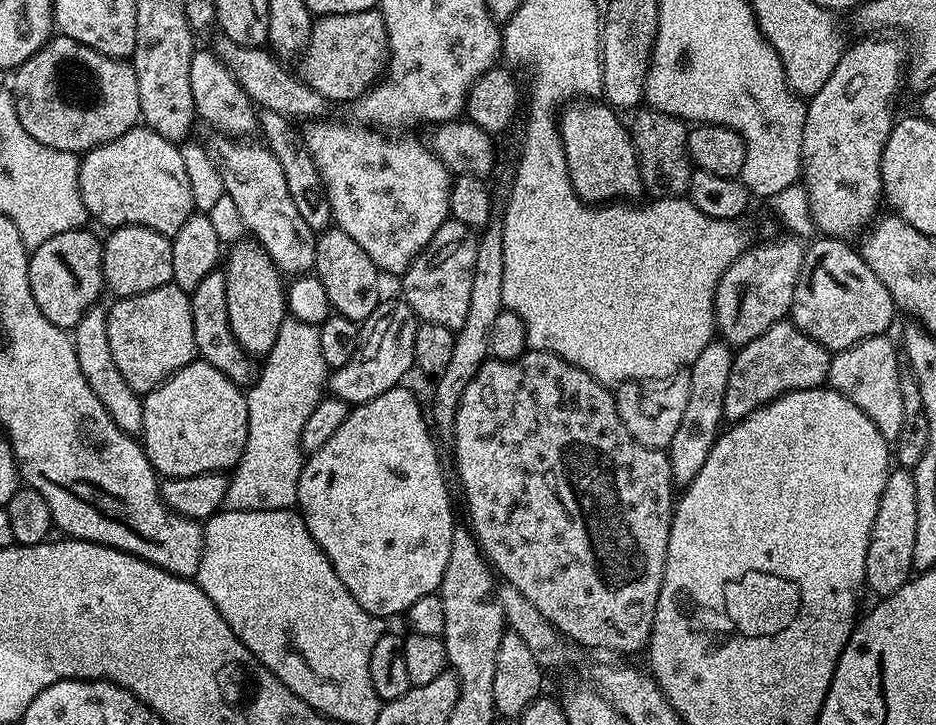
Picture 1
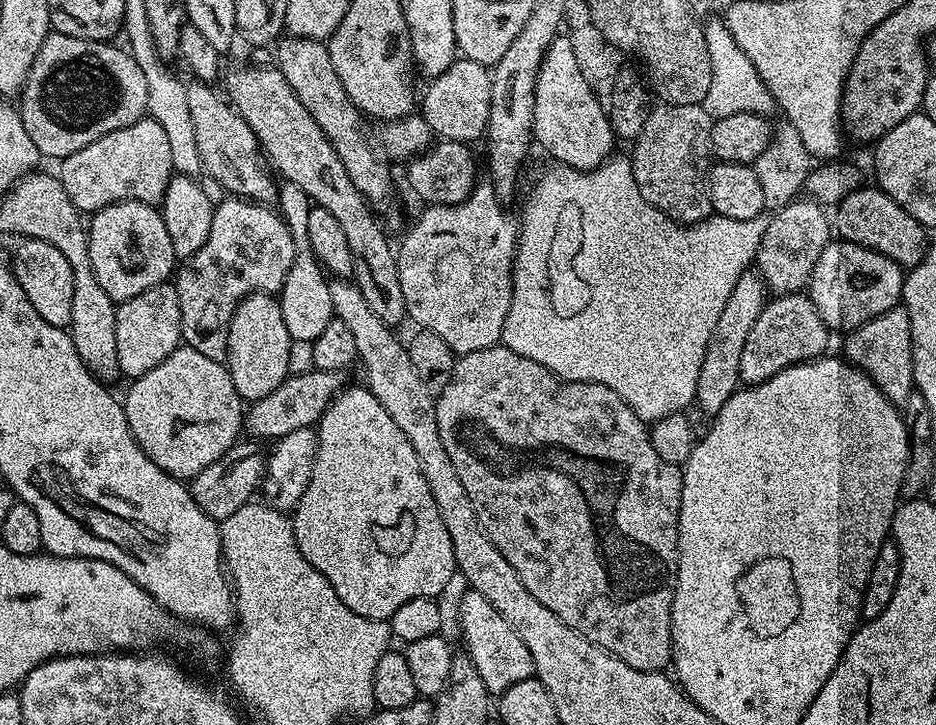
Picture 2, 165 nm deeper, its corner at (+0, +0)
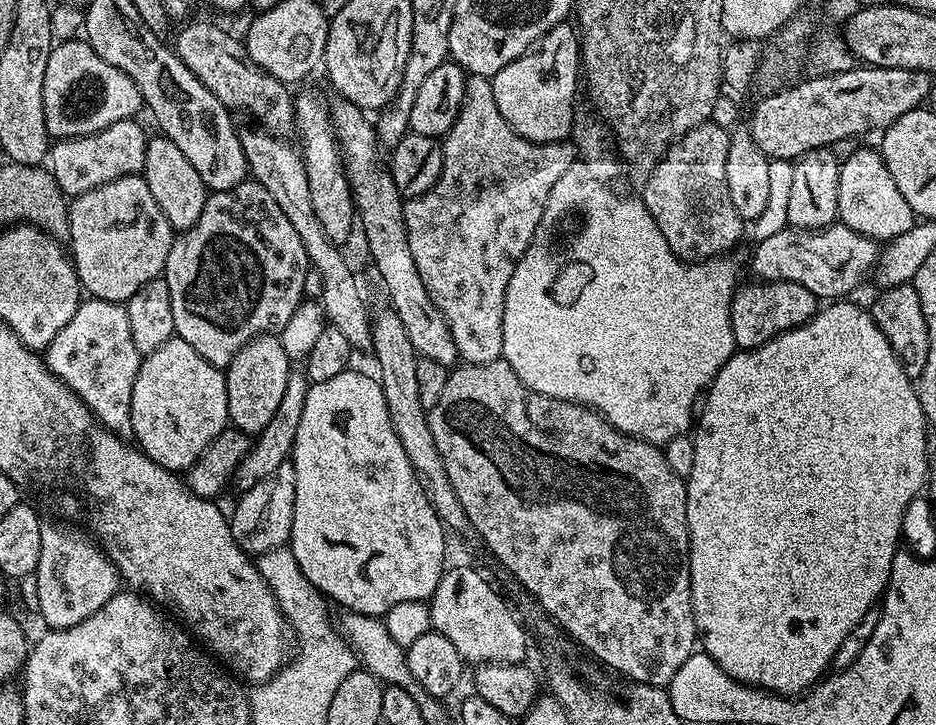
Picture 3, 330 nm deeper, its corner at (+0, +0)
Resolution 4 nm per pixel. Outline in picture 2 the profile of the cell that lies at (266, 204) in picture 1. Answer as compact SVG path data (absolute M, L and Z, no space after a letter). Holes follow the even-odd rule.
M192 78L187 81L187 86L186 102L190 106L190 118L194 122L194 139L198 141L198 154L204 163L205 173L211 179L217 180L225 193L233 197L271 205L278 196L277 177L266 163L264 153L260 151L260 143L254 130L246 126L243 118L219 91L216 93L212 89L211 83Z

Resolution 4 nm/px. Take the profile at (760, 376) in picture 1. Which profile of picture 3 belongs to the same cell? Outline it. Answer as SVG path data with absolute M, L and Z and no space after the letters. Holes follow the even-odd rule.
M762 280L741 283L735 289L730 306L730 326L734 330L737 349L757 348L783 332L802 326L818 311L818 298L793 280Z

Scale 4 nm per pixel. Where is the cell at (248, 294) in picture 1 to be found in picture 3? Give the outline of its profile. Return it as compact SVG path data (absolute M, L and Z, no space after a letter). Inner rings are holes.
M279 335L256 336L246 346L242 346L242 350L229 362L224 372L231 427L253 438L259 437L266 426L270 426L274 414L278 414L278 406L282 406L282 394L286 394L289 371L290 361Z

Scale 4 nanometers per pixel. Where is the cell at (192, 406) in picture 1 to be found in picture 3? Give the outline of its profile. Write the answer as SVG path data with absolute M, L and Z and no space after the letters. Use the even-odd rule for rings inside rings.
M173 335L141 359L131 398L131 418L139 451L166 471L183 473L229 427L224 372L206 362L190 342Z

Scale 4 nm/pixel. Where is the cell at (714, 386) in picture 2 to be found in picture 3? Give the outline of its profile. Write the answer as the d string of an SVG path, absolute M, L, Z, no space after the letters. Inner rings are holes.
M839 222L819 232L801 232L787 226L780 233L761 239L752 252L752 272L757 281L793 280L821 301L832 302L844 298L864 279L873 275L882 255L877 241L858 234Z

